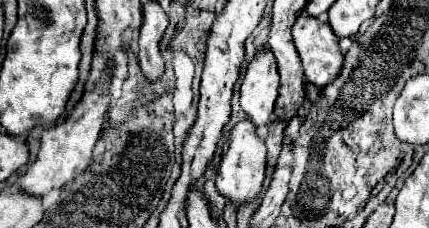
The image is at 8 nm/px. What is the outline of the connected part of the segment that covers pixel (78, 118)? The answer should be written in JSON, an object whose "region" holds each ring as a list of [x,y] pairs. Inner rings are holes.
{"region":[[[102,70],[98,74],[98,80],[94,82],[94,90],[86,90],[74,112],[66,118],[64,124],[58,124],[50,130],[42,132],[42,144],[36,162],[26,170],[26,174],[20,176],[16,190],[26,196],[42,198],[54,188],[62,188],[64,184],[72,182],[76,176],[80,176],[90,162],[92,150],[96,146],[96,140],[102,132],[102,118],[108,110],[110,102],[110,72]]]}

